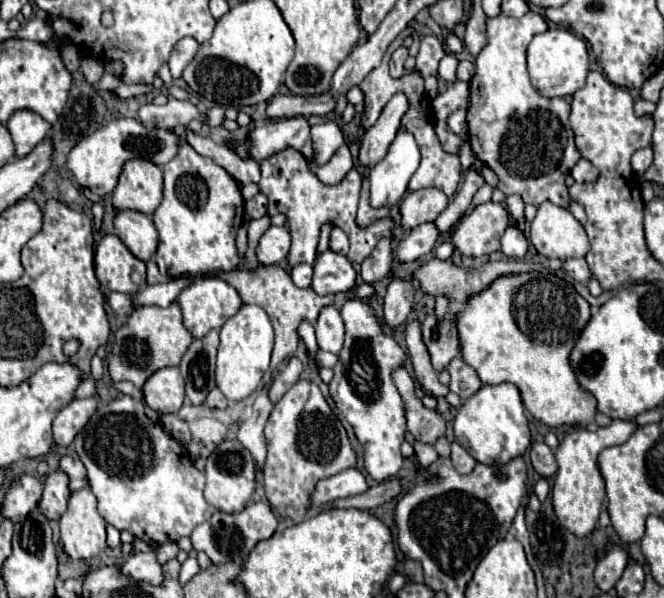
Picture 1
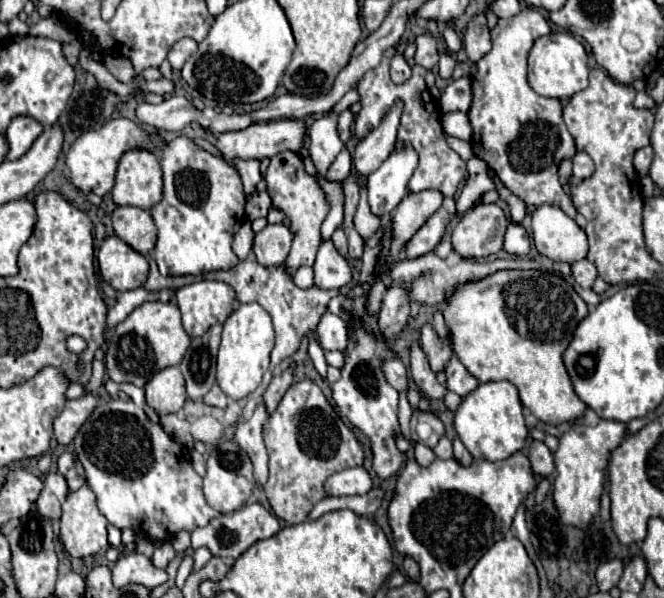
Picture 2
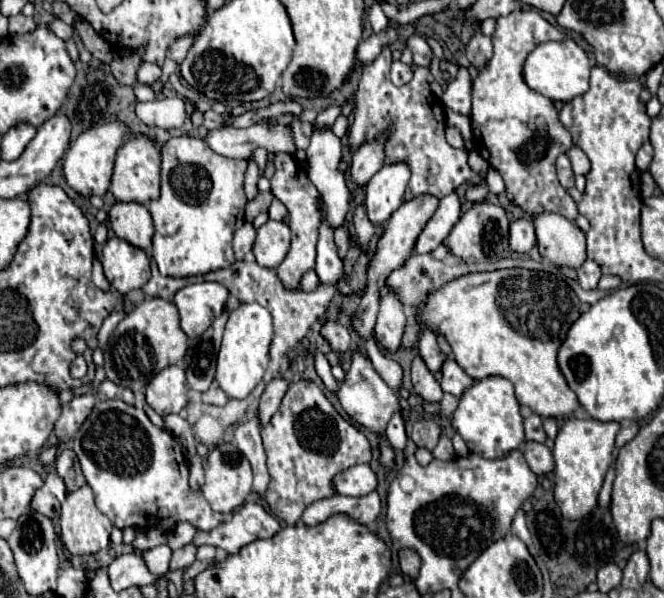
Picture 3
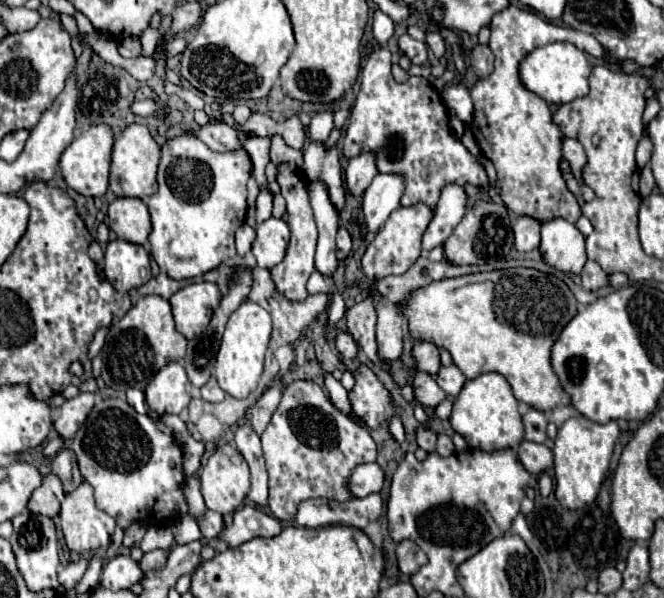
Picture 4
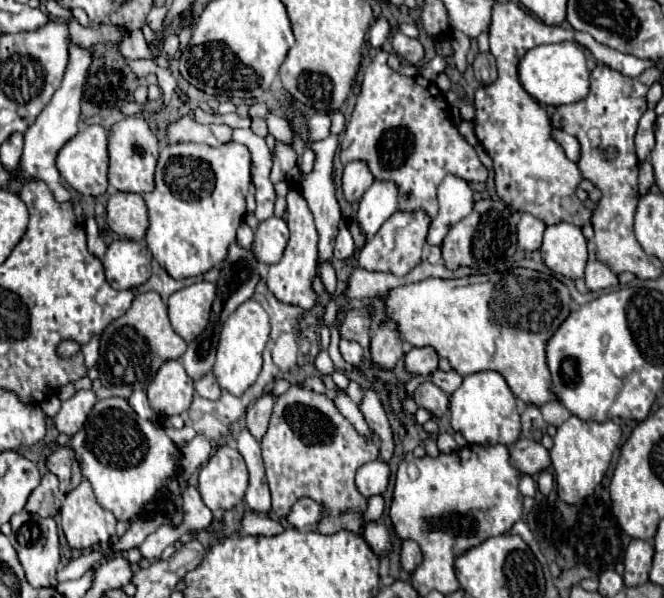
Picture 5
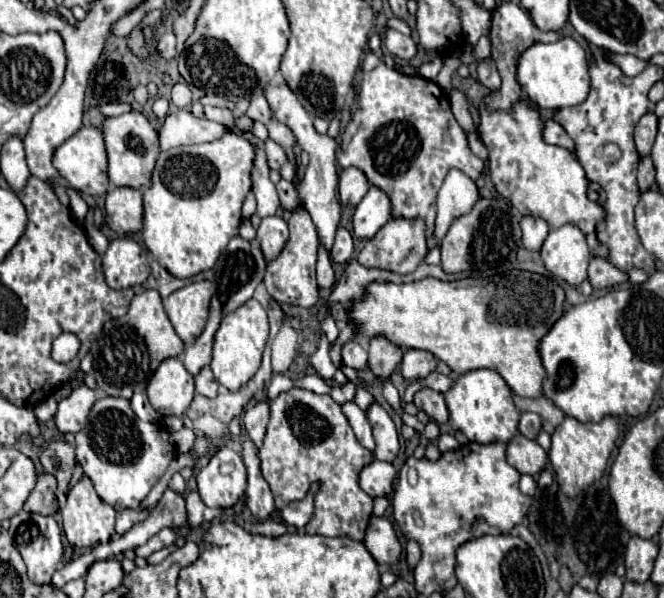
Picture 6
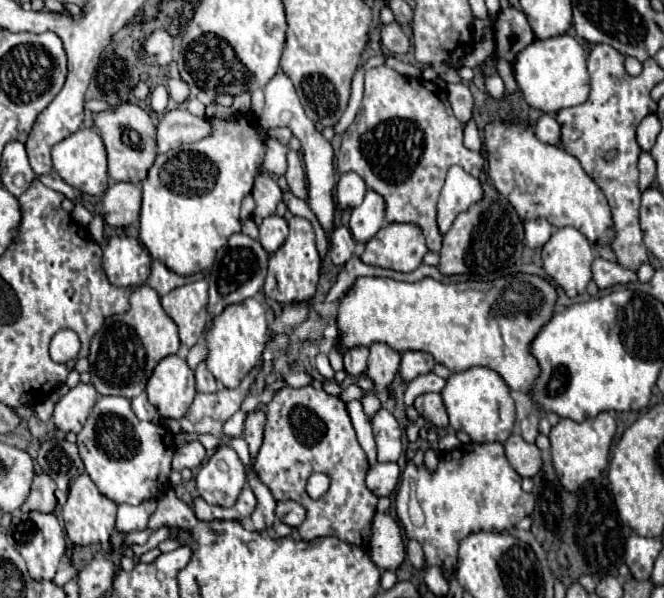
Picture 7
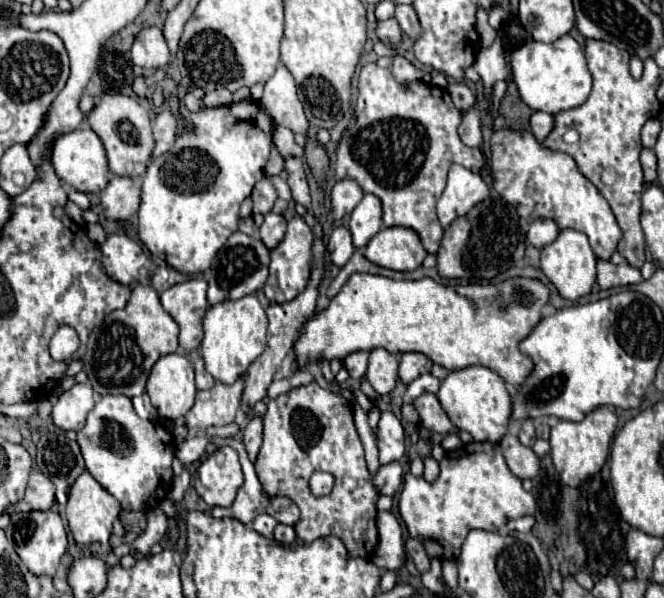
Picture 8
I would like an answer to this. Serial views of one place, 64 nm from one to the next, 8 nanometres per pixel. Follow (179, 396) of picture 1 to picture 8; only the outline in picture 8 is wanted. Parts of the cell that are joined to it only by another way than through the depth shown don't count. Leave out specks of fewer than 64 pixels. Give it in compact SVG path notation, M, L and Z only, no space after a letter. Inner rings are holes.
M178 352L162 356L150 370L146 392L162 418L176 420L184 416L196 396L192 362Z

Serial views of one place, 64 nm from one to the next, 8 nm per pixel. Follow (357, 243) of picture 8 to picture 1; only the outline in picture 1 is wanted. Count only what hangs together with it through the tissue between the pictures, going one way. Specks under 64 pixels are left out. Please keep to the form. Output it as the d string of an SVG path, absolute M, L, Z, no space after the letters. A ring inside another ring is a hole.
M398 130L388 154L368 174L370 206L392 208L408 190L408 180L420 164L420 150L412 134Z

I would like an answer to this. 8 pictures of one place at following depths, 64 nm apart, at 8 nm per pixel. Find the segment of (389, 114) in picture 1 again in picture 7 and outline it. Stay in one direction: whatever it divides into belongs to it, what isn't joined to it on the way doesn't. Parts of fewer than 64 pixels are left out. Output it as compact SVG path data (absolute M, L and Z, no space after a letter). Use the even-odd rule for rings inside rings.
M348 172L340 176L336 184L336 202L340 210L358 206L364 200L364 194L366 194L366 184L358 174Z

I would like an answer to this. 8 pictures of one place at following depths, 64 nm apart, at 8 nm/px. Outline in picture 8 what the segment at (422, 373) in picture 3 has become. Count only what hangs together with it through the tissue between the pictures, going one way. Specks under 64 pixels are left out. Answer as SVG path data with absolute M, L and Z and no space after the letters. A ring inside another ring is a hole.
M424 394L420 398L414 400L414 408L420 414L420 424L430 430L430 432L438 432L442 436L454 432L454 424L450 422L450 418L446 416L446 412L442 410L438 398L434 394Z

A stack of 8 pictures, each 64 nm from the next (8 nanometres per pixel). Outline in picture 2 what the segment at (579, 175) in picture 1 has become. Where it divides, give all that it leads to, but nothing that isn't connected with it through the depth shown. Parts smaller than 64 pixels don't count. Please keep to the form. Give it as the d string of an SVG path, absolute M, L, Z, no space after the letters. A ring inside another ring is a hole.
M576 152L572 158L572 164L574 164L574 176L576 178L584 180L584 178L592 176L592 172L594 172L594 162L586 152Z

